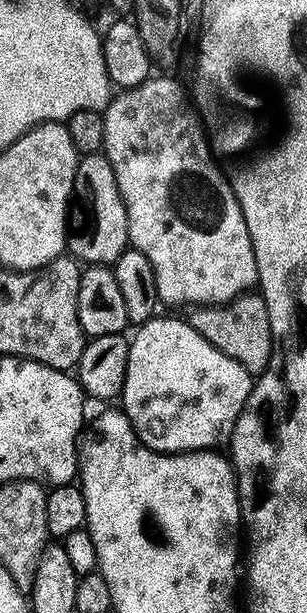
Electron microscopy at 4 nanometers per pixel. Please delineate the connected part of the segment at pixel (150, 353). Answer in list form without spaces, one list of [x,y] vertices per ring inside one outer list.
[[[154,315],[132,334],[127,355],[127,375],[119,398],[120,408],[134,429],[158,453],[209,451],[234,436],[238,419],[246,412],[251,374],[193,328],[188,320]]]

